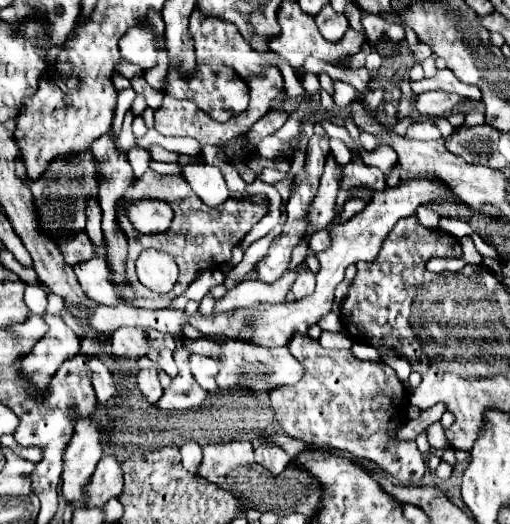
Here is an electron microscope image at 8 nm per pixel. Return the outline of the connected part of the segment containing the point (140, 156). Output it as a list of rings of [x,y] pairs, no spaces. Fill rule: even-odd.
[[[131,148],[127,152],[127,158],[129,158],[129,164],[133,166],[137,178],[141,178],[145,174],[145,170],[149,170],[149,164],[151,164],[149,150],[145,150],[145,148]]]

